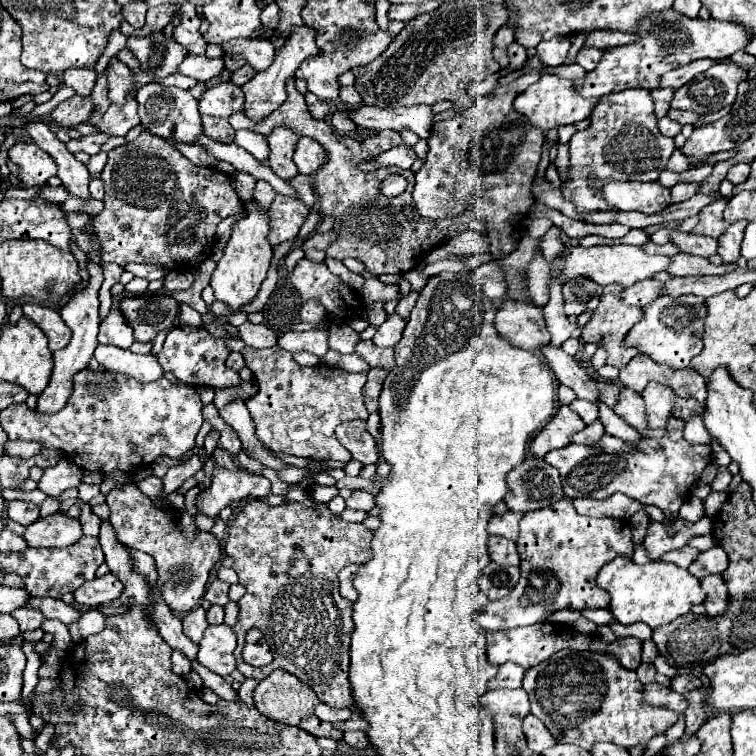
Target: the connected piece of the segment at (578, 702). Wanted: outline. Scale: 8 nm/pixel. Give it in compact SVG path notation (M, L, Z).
M559 652L559 656L553 656L551 660L545 660L543 664L527 670L523 678L523 688L529 692L531 714L535 714L553 732L555 740L577 744L585 750L591 750L597 742L611 742L623 748L645 746L653 736L663 734L677 722L675 712L643 704L643 684L637 680L637 674L619 668L619 664L611 660L611 656L599 656L589 652Z

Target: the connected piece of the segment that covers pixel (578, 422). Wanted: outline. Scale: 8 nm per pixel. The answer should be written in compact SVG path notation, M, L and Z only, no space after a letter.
M561 406L559 410L557 410L557 414L551 418L551 422L533 438L533 444L529 446L529 450L533 448L533 454L537 456L537 458L543 458L549 450L555 450L555 448L563 448L563 446L567 446L569 444L569 436L573 434L573 432L579 432L579 430L583 430L585 428L585 422L579 418L579 414L577 412L573 412L569 406Z

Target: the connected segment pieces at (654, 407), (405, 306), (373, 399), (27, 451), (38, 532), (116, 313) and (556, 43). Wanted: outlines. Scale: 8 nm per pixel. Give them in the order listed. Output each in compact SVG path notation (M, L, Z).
M647 384L645 390L641 392L641 398L645 400L645 414L647 414L647 430L657 430L665 428L671 408L673 408L673 398L675 392L667 388L665 384Z
M409 292L407 296L403 296L403 300L399 302L399 306L397 306L397 312L399 314L403 314L405 318L409 318L409 312L411 312L411 308L415 306L415 300L417 300L417 296L419 296L419 292Z
M371 368L369 370L367 382L363 386L363 400L365 400L365 406L369 412L377 412L377 398L379 398L385 376L387 376L385 368Z
M11 442L5 446L5 454L7 456L19 456L19 458L29 458L33 454L37 454L41 450L41 444L33 444L33 442Z
M53 514L35 520L25 528L23 538L31 548L65 548L81 536L79 520L71 520L63 514Z
M119 300L113 302L109 316L101 322L99 330L99 342L101 344L113 344L119 348L129 348L133 344L133 328L127 324Z
M566 37L551 38L547 42L539 42L535 50L537 50L537 56L539 56L539 60L543 64L547 64L550 67L558 67L565 62L570 47L571 43Z

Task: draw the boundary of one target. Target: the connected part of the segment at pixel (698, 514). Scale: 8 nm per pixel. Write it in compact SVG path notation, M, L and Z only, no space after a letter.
M691 496L679 509L679 517L692 523L696 523L704 515L703 500L696 496Z

